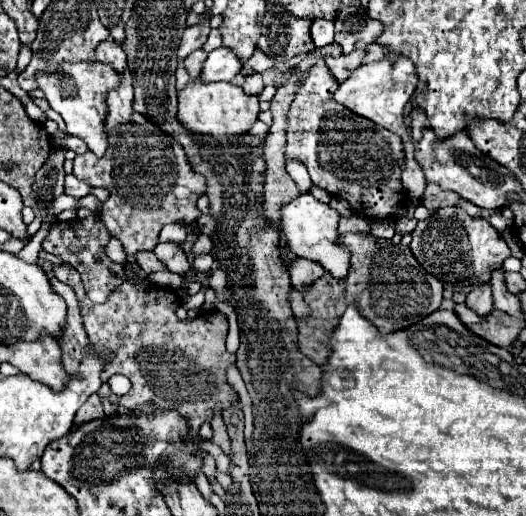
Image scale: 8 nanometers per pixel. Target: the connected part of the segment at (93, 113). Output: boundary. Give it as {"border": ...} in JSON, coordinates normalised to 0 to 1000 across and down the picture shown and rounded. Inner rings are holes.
{"border":[[[165,118],[120,122],[116,141],[70,145],[70,161],[86,180],[93,207],[120,227],[127,242],[127,258],[154,266],[184,304],[196,304],[200,289],[207,285],[203,258],[200,258],[200,227],[203,227],[200,180],[207,180],[207,172],[222,165],[222,149],[226,145],[215,138],[211,126],[184,122],[184,118],[181,122],[165,122]]]}

